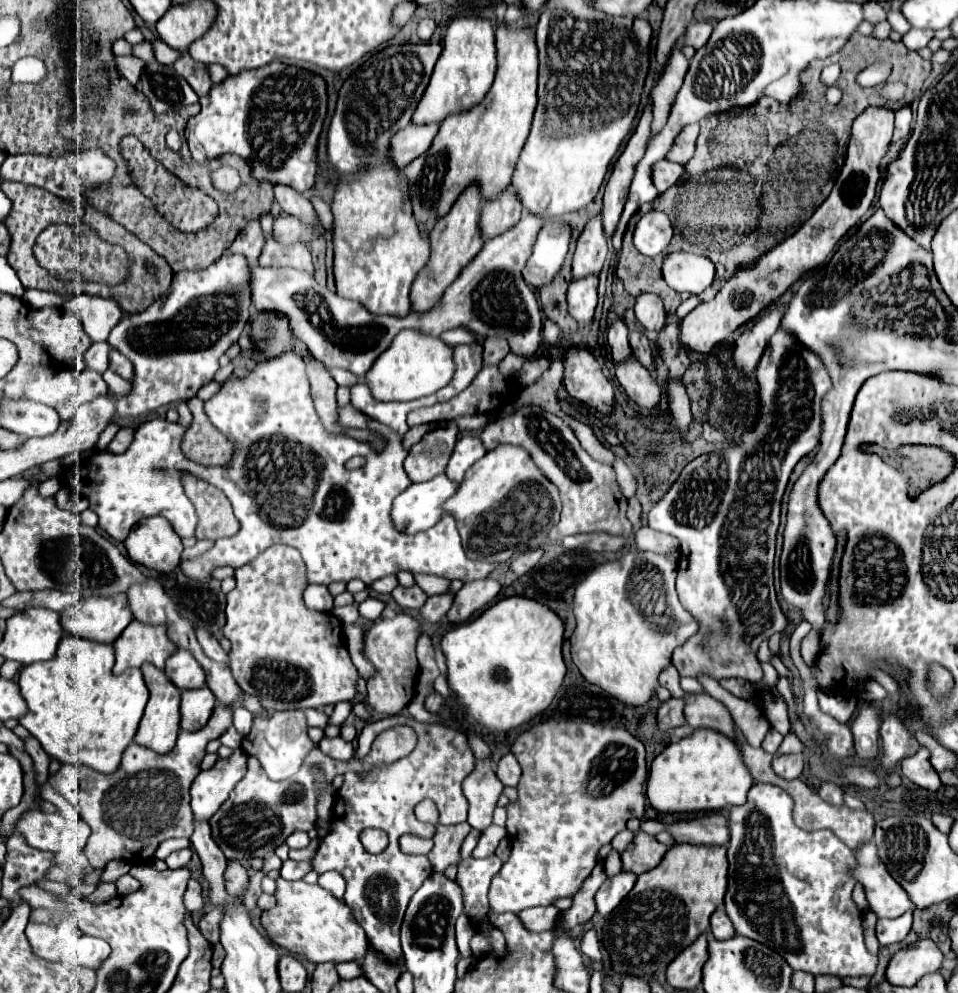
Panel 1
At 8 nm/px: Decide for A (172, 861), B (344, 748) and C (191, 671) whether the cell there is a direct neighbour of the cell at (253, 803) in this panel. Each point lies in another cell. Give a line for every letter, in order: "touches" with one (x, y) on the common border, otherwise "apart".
A: apart
B: touches (333, 758)
C: apart

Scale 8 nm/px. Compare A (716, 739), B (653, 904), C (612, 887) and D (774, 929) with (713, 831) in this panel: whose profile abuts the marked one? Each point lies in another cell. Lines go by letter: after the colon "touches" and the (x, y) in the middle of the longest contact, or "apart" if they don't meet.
A: touches (713, 809)
B: touches (701, 844)
C: apart
D: touches (727, 828)

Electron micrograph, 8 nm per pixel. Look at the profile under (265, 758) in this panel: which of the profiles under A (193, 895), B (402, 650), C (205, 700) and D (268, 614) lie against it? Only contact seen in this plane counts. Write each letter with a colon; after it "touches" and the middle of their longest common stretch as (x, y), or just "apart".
A: apart
B: apart
C: apart
D: touches (286, 710)

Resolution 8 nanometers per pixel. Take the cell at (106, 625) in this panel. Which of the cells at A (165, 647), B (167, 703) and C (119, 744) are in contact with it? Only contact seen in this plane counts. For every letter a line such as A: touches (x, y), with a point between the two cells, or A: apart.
A: touches (122, 630)
B: apart
C: touches (88, 638)

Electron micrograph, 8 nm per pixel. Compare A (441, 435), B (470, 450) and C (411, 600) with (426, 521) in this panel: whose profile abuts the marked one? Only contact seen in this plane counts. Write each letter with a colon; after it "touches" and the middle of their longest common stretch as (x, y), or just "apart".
A: touches (429, 479)
B: touches (451, 478)
C: apart

